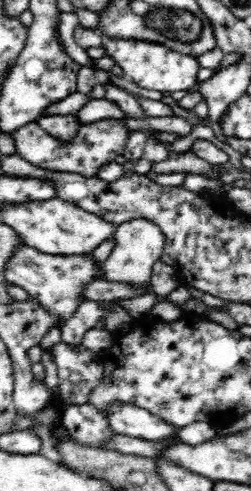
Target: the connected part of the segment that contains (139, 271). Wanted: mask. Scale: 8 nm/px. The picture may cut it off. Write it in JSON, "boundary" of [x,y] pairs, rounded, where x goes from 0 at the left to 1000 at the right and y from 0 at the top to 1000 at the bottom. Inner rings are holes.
{"boundary":[[[574,444],[502,450],[466,458],[454,493],[442,515],[406,536],[410,568],[446,576],[518,578],[550,589],[598,587],[610,538],[637,527],[653,505],[653,475],[637,462]]]}

